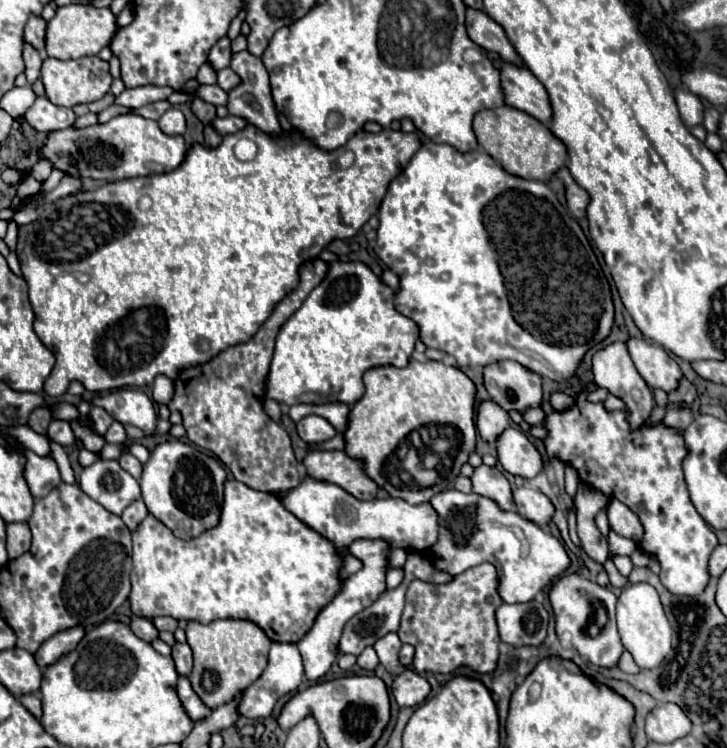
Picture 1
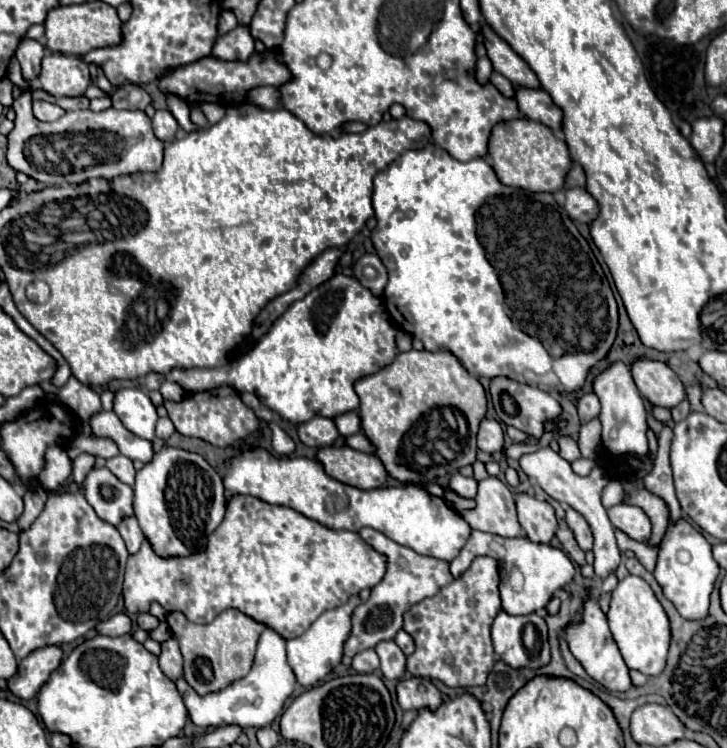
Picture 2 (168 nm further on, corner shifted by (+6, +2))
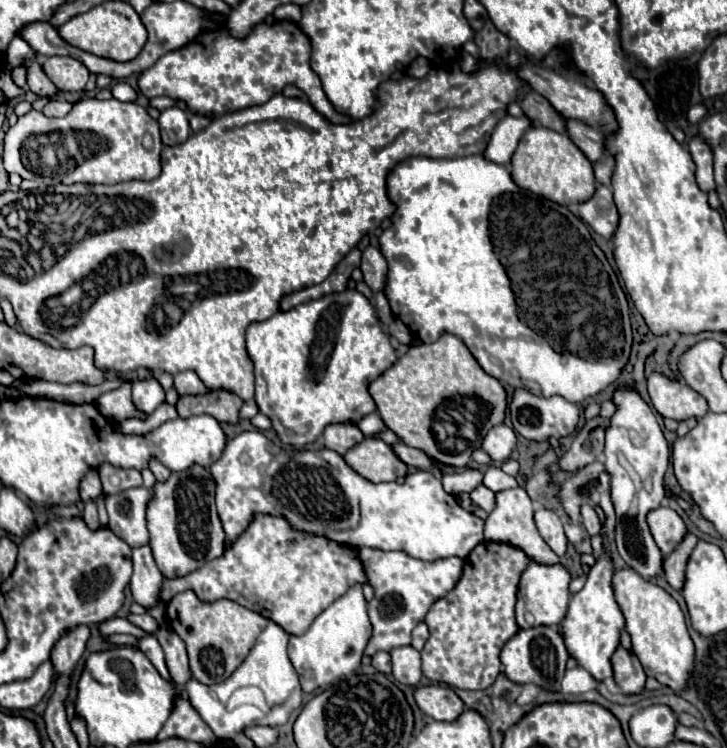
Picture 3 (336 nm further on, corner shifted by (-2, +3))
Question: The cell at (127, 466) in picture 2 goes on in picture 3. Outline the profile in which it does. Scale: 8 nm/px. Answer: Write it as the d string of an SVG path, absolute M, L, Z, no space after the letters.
M103 464L99 476L103 482L105 494L117 494L121 490L143 486L143 478L139 470L119 470L119 468L113 468L111 464Z

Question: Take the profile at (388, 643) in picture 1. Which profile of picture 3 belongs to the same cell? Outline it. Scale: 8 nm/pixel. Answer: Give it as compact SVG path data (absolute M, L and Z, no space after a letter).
M401 646L391 652L393 678L407 686L419 686L421 680L421 656L413 646Z

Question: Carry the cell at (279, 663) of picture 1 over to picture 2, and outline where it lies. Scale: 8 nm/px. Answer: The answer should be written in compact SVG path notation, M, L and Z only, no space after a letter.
M265 627L257 643L257 653L251 671L223 691L201 697L187 685L183 677L177 679L177 689L187 705L191 721L197 727L221 727L221 725L239 725L239 727L255 727L255 729L267 727L277 715L283 713L283 705L287 697L293 693L297 683L293 669L287 663L285 643L287 641L281 635Z

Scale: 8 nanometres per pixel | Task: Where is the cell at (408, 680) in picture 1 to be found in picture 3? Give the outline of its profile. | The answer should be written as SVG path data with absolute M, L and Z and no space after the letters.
M423 686L415 690L417 706L433 720L453 722L465 710L463 700L449 686Z

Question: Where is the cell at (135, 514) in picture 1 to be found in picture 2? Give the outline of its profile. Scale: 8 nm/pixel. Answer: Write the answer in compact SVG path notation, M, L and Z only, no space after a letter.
M133 515L129 519L123 519L117 529L119 529L119 533L121 533L121 537L127 545L127 551L135 553L141 547L141 541L143 541L143 531L141 531L137 519Z

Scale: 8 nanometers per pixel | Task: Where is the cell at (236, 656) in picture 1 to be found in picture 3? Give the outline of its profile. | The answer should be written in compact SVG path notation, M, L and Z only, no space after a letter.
M179 592L167 602L167 618L171 628L181 636L187 646L191 672L195 680L201 684L217 684L233 674L233 670L247 658L253 642L261 634L261 630L269 624L269 620L237 602L231 600L215 600L203 602L195 596L195 592Z

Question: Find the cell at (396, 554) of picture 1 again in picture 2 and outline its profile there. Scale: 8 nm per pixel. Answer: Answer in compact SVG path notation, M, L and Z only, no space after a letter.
M233 495L233 499L227 501L223 523L209 535L207 549L197 555L161 559L145 539L141 551L129 555L125 569L123 599L127 613L139 615L149 611L151 603L159 603L167 611L181 611L193 623L211 623L219 613L237 609L257 623L271 627L283 639L295 639L303 635L323 611L341 607L351 595L357 595L365 587L375 587L385 577L387 557L369 547L359 533L333 531L289 507L259 503L261 507L257 507L255 499L249 495Z

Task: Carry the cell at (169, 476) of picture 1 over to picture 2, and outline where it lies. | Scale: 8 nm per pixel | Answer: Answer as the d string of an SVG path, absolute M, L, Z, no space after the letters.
M165 445L153 455L133 485L135 517L143 535L153 543L161 557L185 557L205 549L207 535L223 521L225 515L225 487L221 475L207 463L205 457L193 451Z

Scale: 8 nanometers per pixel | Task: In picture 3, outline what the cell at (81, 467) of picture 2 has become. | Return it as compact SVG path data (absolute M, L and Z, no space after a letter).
M85 502L83 504L83 520L91 530L97 530L99 526L99 516L97 516L97 504L93 502Z

